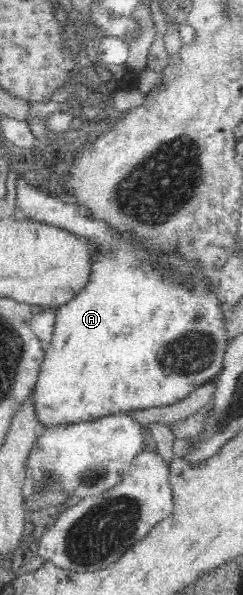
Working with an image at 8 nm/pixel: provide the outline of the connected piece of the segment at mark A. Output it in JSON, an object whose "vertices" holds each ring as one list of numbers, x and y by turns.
{"vertices":[[18,176,16,185,16,207,20,209,24,217,34,220,43,224,54,225,58,228,68,230,82,238,88,238,94,248,96,248,96,255,92,257,92,265,90,265,90,277,88,281,74,297,62,306,56,308,57,318,54,333,49,343,45,348,45,356,41,365,41,370,35,385,34,393,34,406,36,406,36,416,40,427,50,426,66,426,76,423,81,423,89,420,98,420,99,418,111,415,128,412,139,411,139,409,148,409,152,407,167,407,179,403,185,399,194,390,203,387,206,383,210,382,220,375,223,368,223,357,225,349,227,348,227,333,225,330,225,312,226,309,221,301,217,298,217,292,211,289,211,285,204,278,205,273,199,267,192,264,192,261,186,261,183,257,175,255,175,253,158,254,157,251,147,251,147,249,140,249,137,243,132,241,127,235,117,233,113,227,110,227,104,221,94,219,86,213,77,203,65,203,59,196,51,196,44,190,44,186,33,186,28,184,21,176]]}

